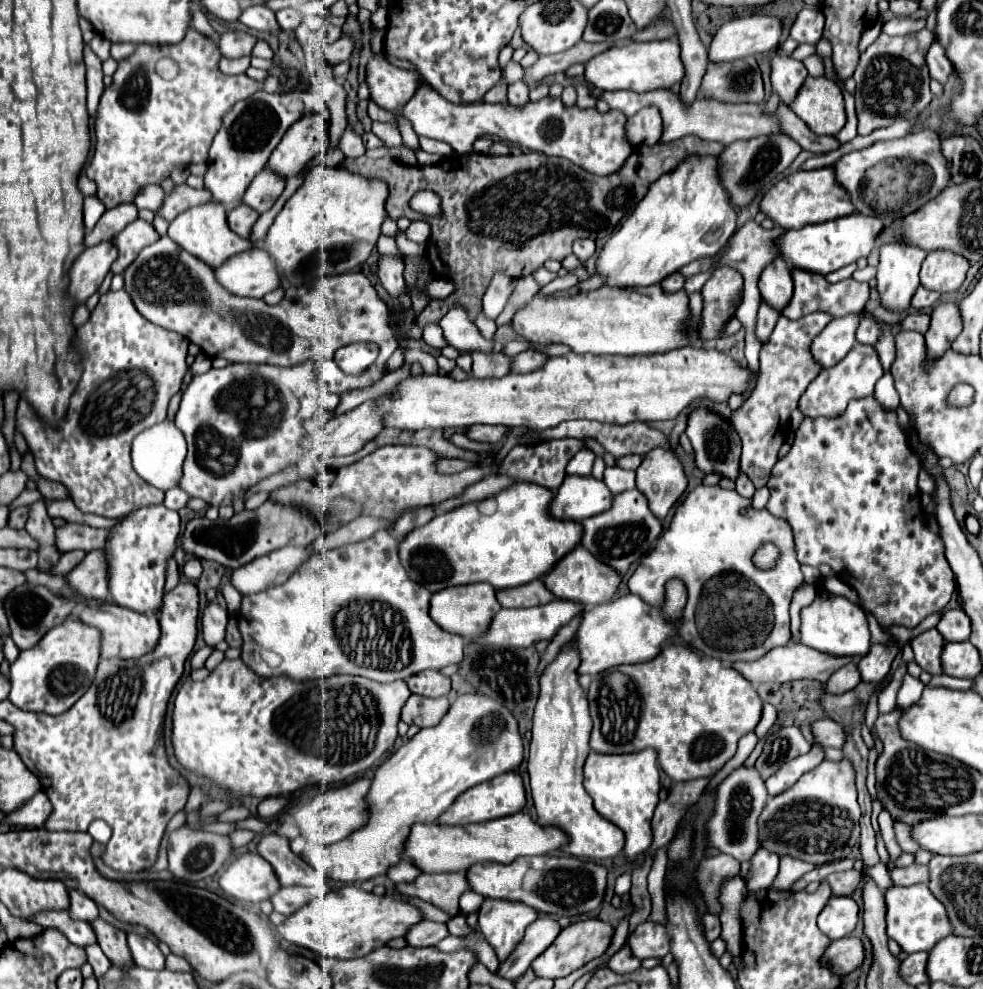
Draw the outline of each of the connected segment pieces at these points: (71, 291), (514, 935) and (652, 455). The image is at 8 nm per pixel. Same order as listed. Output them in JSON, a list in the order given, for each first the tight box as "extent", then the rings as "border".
[{"extent":[67,242,117,304],"border":[[[101,242],[83,250],[69,270],[67,296],[75,300],[75,304],[85,304],[85,300],[99,290],[115,256],[117,252],[111,242]]]},{"extent":[479,898,537,960],"border":[[[485,898],[479,910],[479,932],[495,948],[499,960],[503,960],[535,918],[537,910],[519,900]]]},{"extent":[637,448,687,520],"border":[[[653,448],[637,468],[637,488],[647,496],[651,512],[663,520],[687,488],[687,474],[675,450]]]}]

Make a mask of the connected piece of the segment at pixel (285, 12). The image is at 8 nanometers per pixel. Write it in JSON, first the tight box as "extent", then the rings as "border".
{"extent":[277,8,301,30],"border":[[[283,8],[277,12],[277,22],[281,30],[295,30],[301,22],[301,14],[293,8]]]}

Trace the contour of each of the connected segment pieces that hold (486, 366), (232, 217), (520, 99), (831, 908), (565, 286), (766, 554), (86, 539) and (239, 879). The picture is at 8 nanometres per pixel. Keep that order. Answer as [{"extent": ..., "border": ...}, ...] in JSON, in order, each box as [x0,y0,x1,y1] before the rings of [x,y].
[{"extent":[473,350,509,378],"border":[[[473,350],[473,376],[485,378],[485,376],[505,376],[509,372],[509,358],[505,358],[502,352],[486,355],[481,350]]]},{"extent":[227,204,259,238],"border":[[[237,204],[233,210],[227,212],[227,224],[229,228],[239,234],[241,238],[249,238],[249,232],[251,232],[251,226],[255,224],[255,220],[259,218],[259,214],[249,208],[247,204]]]},{"extent":[507,80,529,106],"border":[[[519,80],[507,86],[507,98],[513,106],[523,106],[529,100],[529,88]]]},{"extent":[819,896,859,940],"border":[[[831,896],[819,914],[819,930],[831,940],[845,938],[857,924],[859,906],[851,896]]]},{"extent":[539,274,579,296],"border":[[[573,274],[557,276],[553,282],[549,282],[547,286],[543,286],[543,288],[539,290],[539,294],[549,296],[549,294],[555,294],[555,292],[561,292],[561,290],[569,290],[569,288],[573,288],[577,282],[579,282],[579,280],[577,280],[577,276],[573,276]]]},{"extent":[755,543,779,568],"border":[[[767,543],[757,550],[757,554],[755,554],[755,564],[757,564],[759,568],[771,568],[779,556],[778,548],[773,544]]]},{"extent":[55,522,107,552],"border":[[[69,522],[55,530],[55,548],[59,552],[71,552],[71,550],[91,552],[97,550],[99,544],[103,544],[103,536],[107,536],[107,530]]]},{"extent":[217,852,279,904],"border":[[[251,852],[229,860],[217,882],[225,896],[251,904],[267,900],[279,890],[279,882],[275,880],[269,864]]]}]

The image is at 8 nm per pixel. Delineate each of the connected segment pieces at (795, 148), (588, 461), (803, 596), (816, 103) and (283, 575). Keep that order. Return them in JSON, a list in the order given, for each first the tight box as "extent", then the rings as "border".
[{"extent":[719,136,799,208],"border":[[[761,136],[755,140],[739,140],[727,146],[719,156],[719,180],[727,190],[731,206],[745,208],[757,196],[765,194],[773,186],[773,180],[777,182],[777,178],[791,166],[799,152],[799,144],[795,144],[795,140],[789,136]]]},{"extent":[567,448,595,476],"border":[[[583,448],[571,458],[571,462],[567,466],[567,472],[569,474],[579,474],[579,476],[589,476],[591,470],[593,470],[593,460],[595,460],[595,452],[589,450],[589,448]]]},{"extent":[791,582,817,636],"border":[[[803,582],[801,588],[795,590],[795,596],[791,600],[791,634],[799,636],[799,610],[803,606],[809,606],[817,596],[817,588],[809,582]]]},{"extent":[789,76,845,136],"border":[[[807,76],[789,108],[821,136],[835,136],[845,124],[843,92],[825,76]]]},{"extent":[231,546,311,594],"border":[[[285,546],[251,560],[233,572],[231,584],[241,594],[261,592],[287,582],[287,578],[311,558],[309,546]]]}]

